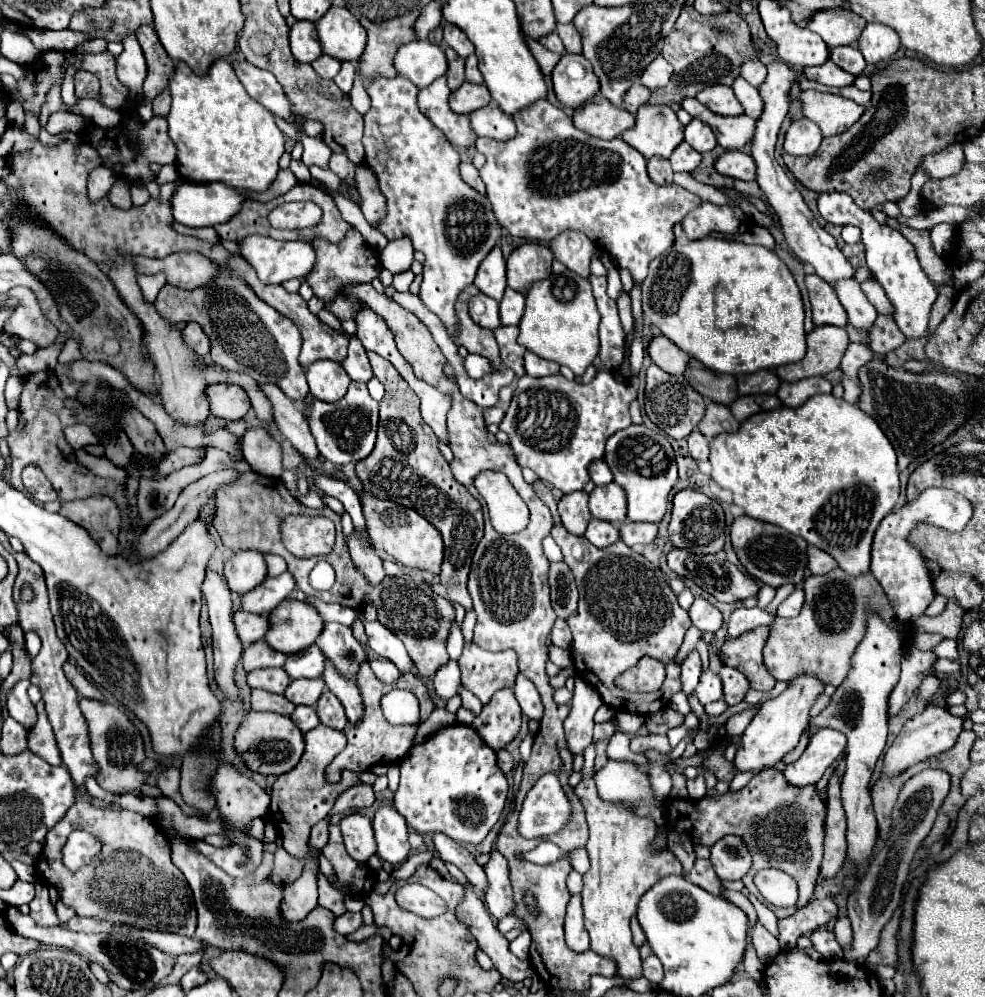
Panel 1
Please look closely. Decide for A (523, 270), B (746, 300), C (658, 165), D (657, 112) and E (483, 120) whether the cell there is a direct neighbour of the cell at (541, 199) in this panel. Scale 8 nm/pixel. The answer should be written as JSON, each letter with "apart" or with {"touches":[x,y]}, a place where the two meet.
{"A":{"touches":[537,241]},"B":{"touches":[654,258]},"C":{"touches":[652,180]},"D":{"touches":[634,147]},"E":{"touches":[503,140]}}

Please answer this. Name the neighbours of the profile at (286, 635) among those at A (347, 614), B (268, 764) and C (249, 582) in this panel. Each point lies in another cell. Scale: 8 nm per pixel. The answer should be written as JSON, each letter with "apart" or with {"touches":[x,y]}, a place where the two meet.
{"A":{"touches":[316,609]},"B":"apart","C":"apart"}

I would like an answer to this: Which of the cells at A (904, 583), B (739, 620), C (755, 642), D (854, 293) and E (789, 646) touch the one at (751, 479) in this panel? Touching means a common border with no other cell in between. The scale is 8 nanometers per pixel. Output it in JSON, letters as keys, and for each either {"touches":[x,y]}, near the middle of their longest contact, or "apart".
{"A":{"touches":[873,539]},"B":"apart","C":"apart","D":"apart","E":{"touches":[852,576]}}

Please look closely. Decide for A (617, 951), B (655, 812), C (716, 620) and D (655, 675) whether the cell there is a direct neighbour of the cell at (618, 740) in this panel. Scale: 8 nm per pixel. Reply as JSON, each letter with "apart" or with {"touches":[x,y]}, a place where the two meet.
{"A":{"touches":[605,750]},"B":{"touches":[629,760]},"C":"apart","D":"apart"}

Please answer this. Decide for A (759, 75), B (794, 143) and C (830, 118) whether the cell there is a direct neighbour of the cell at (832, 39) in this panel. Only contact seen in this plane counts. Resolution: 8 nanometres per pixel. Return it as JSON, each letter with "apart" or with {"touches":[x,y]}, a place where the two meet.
{"A":"apart","B":"apart","C":"apart"}

